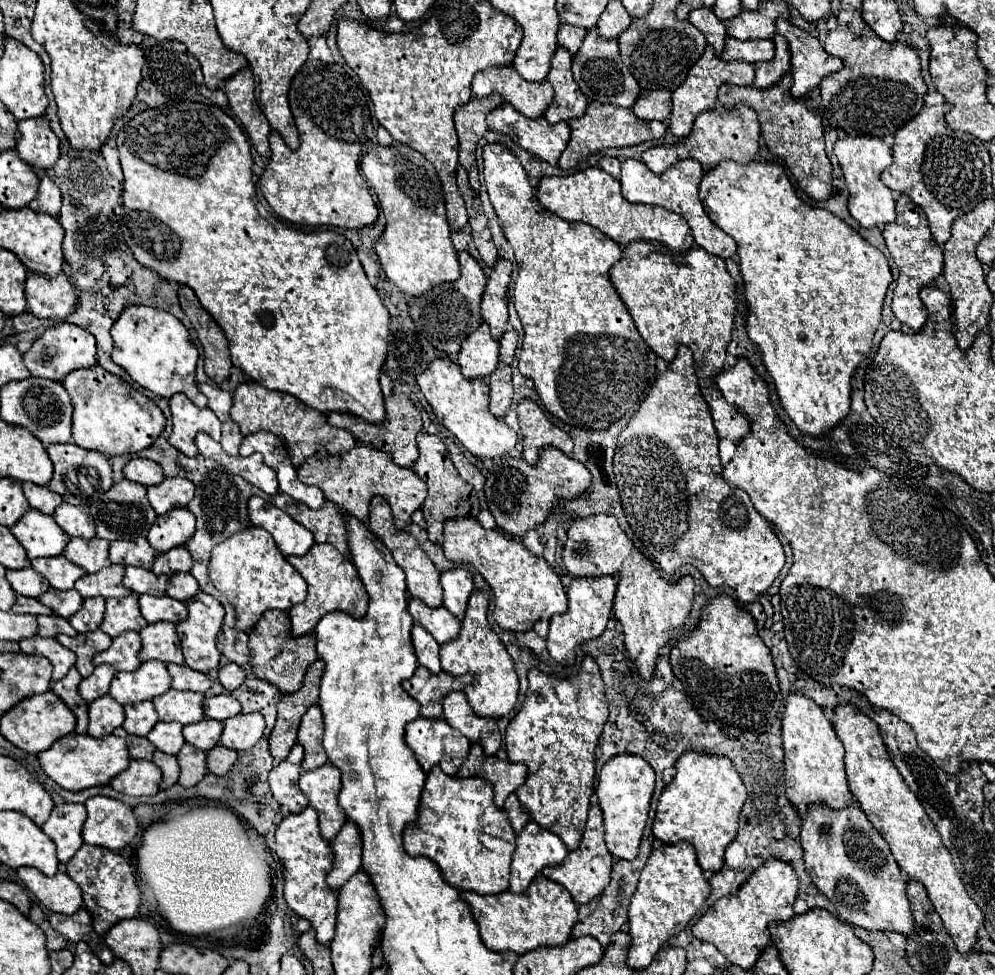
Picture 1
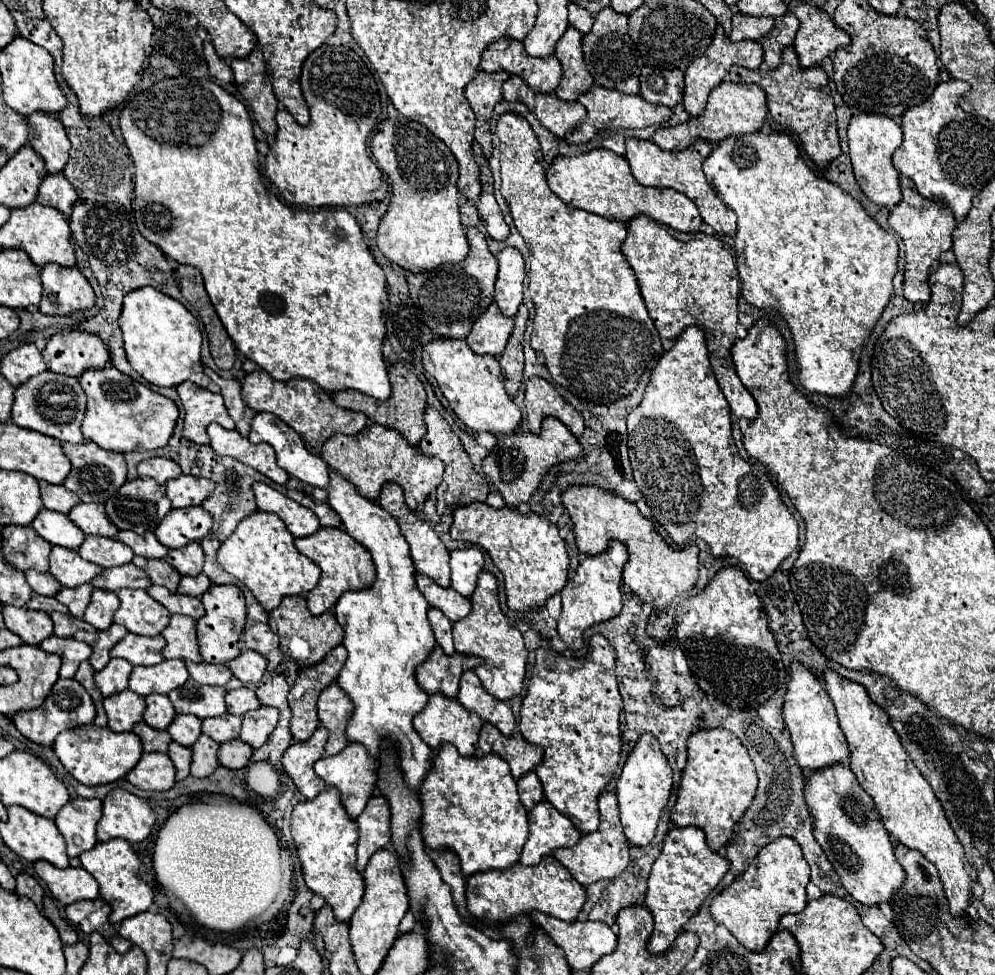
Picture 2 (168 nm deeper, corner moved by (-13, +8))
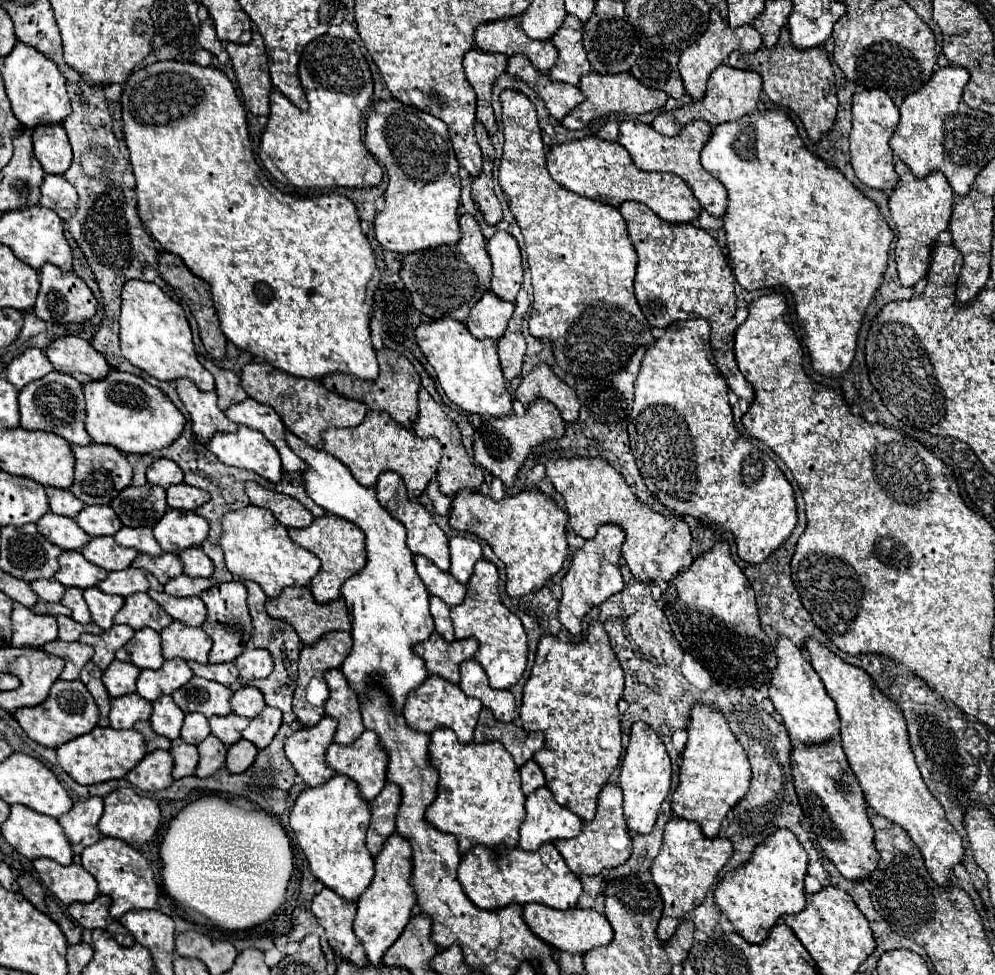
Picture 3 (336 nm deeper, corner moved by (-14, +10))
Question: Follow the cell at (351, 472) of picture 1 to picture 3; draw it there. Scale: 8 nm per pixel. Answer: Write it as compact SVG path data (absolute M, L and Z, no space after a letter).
M369 411L353 429L327 429L323 433L323 447L327 453L345 463L353 477L365 487L373 487L383 471L399 471L411 499L417 499L425 491L427 483L437 473L437 463L441 457L441 445L435 441L435 437L415 437L411 429L393 421L391 415L377 411Z

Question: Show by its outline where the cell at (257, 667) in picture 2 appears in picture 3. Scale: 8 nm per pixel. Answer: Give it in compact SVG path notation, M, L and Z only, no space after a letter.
M247 649L235 659L235 665L239 669L241 679L261 679L267 677L273 671L273 659L271 653L265 649Z

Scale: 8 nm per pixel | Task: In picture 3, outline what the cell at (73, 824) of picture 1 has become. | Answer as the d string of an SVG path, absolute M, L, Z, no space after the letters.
M89 797L83 801L77 801L73 809L59 817L59 825L63 827L73 853L83 853L85 847L97 843L101 839L97 821L103 815L103 799L101 797Z

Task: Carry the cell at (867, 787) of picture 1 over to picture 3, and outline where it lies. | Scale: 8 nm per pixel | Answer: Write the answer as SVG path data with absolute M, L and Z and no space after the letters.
M815 637L807 639L805 649L809 653L813 669L817 671L829 697L837 705L837 713L841 719L841 745L845 749L849 767L859 779L867 805L875 813L889 817L891 821L901 825L911 835L925 859L929 875L939 885L951 883L951 871L955 863L961 863L963 859L963 843L959 833L945 819L939 801L935 801L927 785L923 785L921 773L909 747L909 735L899 705L885 697L861 667L845 663Z

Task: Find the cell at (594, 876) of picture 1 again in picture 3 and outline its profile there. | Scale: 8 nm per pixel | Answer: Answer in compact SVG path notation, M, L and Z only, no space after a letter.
M607 783L599 793L595 819L583 823L583 829L577 837L573 837L573 839L555 839L553 841L553 845L557 847L557 851L561 853L561 857L565 859L565 863L569 865L569 869L577 877L597 875L607 867L611 867L611 869L619 867L631 855L631 835L629 835L629 829L625 825L621 801L623 801L621 787Z

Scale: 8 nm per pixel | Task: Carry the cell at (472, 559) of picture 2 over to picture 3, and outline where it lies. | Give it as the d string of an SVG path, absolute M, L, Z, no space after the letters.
M451 537L449 539L449 549L451 549L451 567L449 573L461 581L467 583L471 573L473 573L473 565L481 559L481 545L473 539L467 537Z

